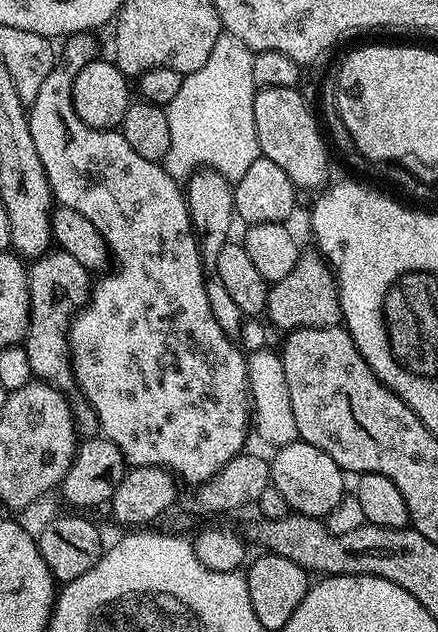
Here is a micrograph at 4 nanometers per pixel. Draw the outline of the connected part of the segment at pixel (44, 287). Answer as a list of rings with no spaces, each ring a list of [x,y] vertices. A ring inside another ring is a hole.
[[[49,249],[27,264],[30,289],[30,317],[28,331],[24,334],[22,350],[28,367],[39,382],[57,387],[66,397],[72,410],[76,434],[81,440],[93,439],[101,434],[100,422],[86,397],[81,393],[72,372],[72,356],[68,354],[68,329],[70,320],[85,303],[90,294],[90,272],[70,253]]]

